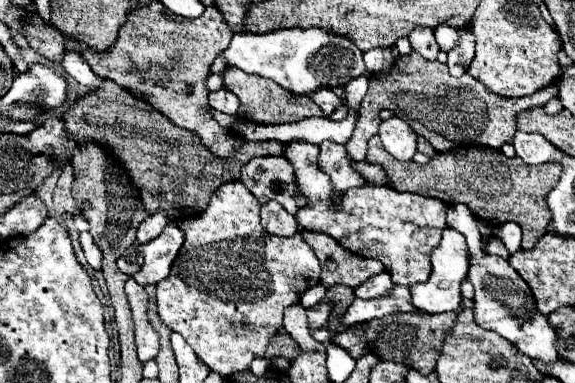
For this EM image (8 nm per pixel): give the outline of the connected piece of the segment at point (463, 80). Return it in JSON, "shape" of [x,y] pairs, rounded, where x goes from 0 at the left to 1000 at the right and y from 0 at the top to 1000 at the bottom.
{"shape":[[[715,136],[711,146],[690,151],[677,188],[649,193],[642,204],[642,235],[628,266],[624,313],[617,324],[617,345],[610,366],[603,371],[603,397],[617,423],[635,413],[638,371],[659,339],[663,324],[659,287],[666,282],[680,287],[687,303],[715,324],[722,350],[746,360],[746,376],[760,397],[781,397],[798,381],[847,381],[868,392],[875,376],[892,366],[892,350],[899,339],[896,334],[899,292],[920,287],[927,277],[944,277],[965,251],[969,251],[969,225],[958,219],[913,256],[875,256],[847,235],[840,214],[826,209],[816,193],[805,193],[802,204],[788,204],[777,188],[777,172],[770,172],[767,162],[760,157],[746,162],[732,141]]]}

